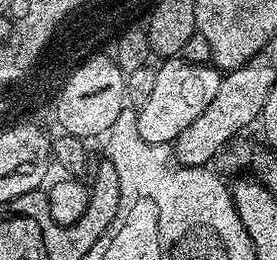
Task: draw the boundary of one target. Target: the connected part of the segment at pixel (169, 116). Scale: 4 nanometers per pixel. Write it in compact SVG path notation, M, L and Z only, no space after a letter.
M170 57L160 62L159 69L155 73L156 82L153 84L153 92L145 108L138 111L138 128L140 137L149 143L173 144L174 140L212 105L212 97L216 97L220 89L220 81L223 72L213 65L205 63L190 63L181 57Z

